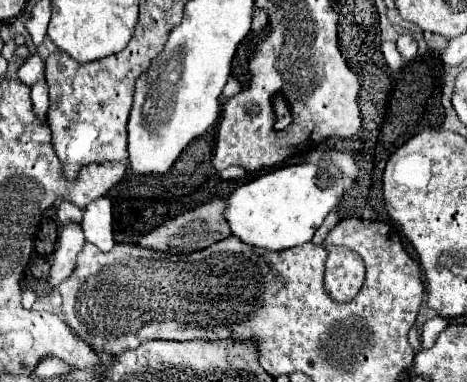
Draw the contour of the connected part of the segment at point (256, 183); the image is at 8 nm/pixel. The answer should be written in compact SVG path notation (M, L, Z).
M322 159L316 165L304 161L264 173L232 191L224 217L230 223L232 235L240 237L244 243L270 251L282 251L310 241L324 217L338 207L342 195L342 171L334 167L332 161Z

